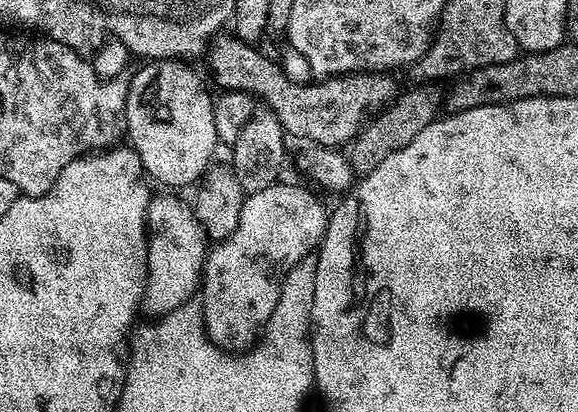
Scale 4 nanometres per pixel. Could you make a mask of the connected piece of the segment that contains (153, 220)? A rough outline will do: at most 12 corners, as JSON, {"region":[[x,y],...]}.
{"region":[[179,194],[150,197],[142,307],[196,295],[209,241]]}

